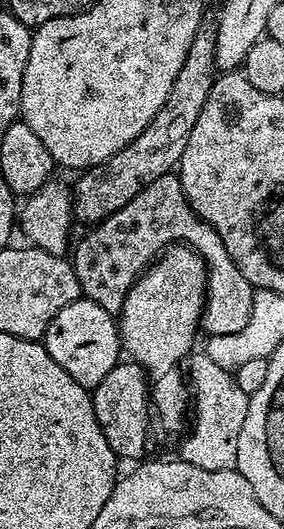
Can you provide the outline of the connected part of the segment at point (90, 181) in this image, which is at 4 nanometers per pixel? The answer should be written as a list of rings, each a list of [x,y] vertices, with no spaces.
[[[204,23],[194,35],[194,43],[190,43],[186,63],[182,63],[174,79],[174,87],[170,87],[170,95],[166,95],[166,103],[162,103],[158,115],[146,123],[142,135],[122,147],[122,151],[110,155],[110,159],[83,170],[77,176],[80,178],[76,185],[74,181],[71,186],[72,212],[77,222],[85,221],[85,226],[91,227],[98,221],[106,220],[118,211],[118,207],[126,207],[138,191],[150,187],[154,179],[162,179],[162,175],[173,172],[179,166],[187,139],[202,112],[217,73],[216,27],[215,24]]]

